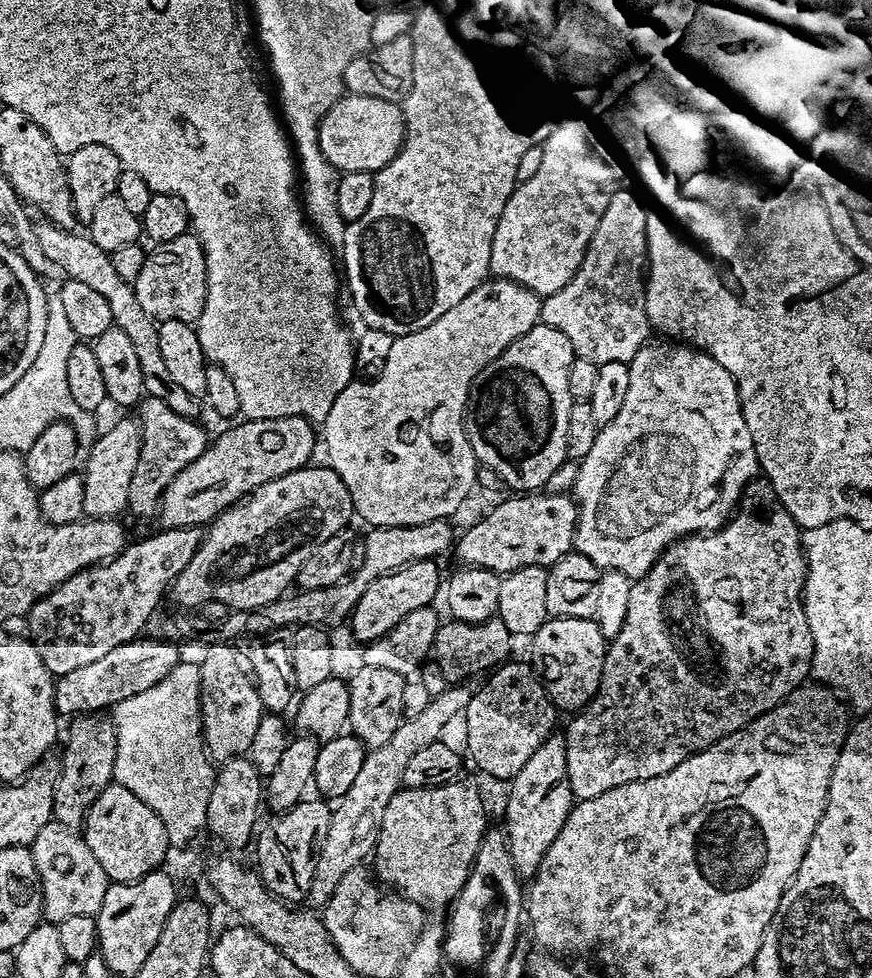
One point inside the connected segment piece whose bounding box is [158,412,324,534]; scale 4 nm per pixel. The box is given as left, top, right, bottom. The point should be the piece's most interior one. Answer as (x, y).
(240, 458)

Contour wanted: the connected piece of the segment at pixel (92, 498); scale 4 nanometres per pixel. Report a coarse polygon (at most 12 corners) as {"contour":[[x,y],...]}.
{"contour":[[139,419],[101,431],[83,461],[84,516],[119,517],[142,450]]}

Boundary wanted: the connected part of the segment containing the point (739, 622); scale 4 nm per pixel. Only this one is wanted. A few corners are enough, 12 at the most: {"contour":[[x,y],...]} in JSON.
{"contour":[[762,482],[639,589],[567,721],[575,799],[669,773],[797,691],[797,525]]}

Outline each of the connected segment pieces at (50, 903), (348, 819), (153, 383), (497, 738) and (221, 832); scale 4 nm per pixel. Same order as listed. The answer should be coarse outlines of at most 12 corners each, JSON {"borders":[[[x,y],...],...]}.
{"borders":[[[51,820],[30,845],[42,916],[95,917],[109,886],[79,831]],[[439,710],[367,753],[335,801],[306,897],[323,909],[376,851],[390,798],[418,750],[437,743]],[[35,221],[49,265],[91,286],[130,338],[145,393],[200,426],[203,399],[174,383],[158,324],[87,234]],[[512,663],[464,708],[467,759],[511,782],[558,732],[539,671]],[[247,755],[212,777],[207,831],[249,847],[262,777]]]}

